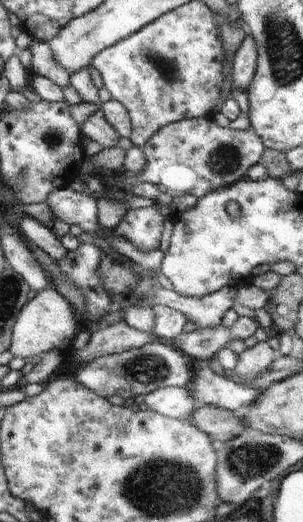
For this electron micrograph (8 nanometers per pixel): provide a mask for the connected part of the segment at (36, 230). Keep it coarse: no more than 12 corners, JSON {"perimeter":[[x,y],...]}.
{"perimeter":[[25,214],[17,227],[29,244],[59,263],[68,251],[50,224]]}

